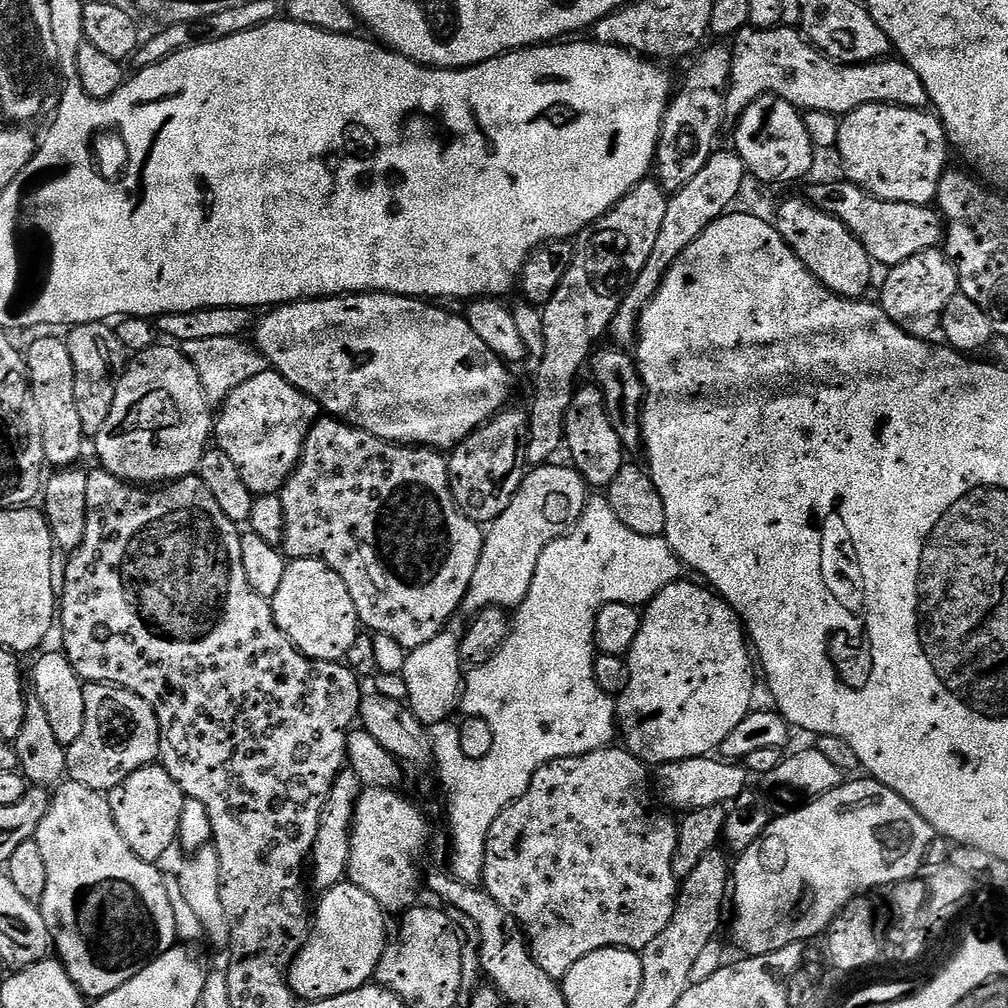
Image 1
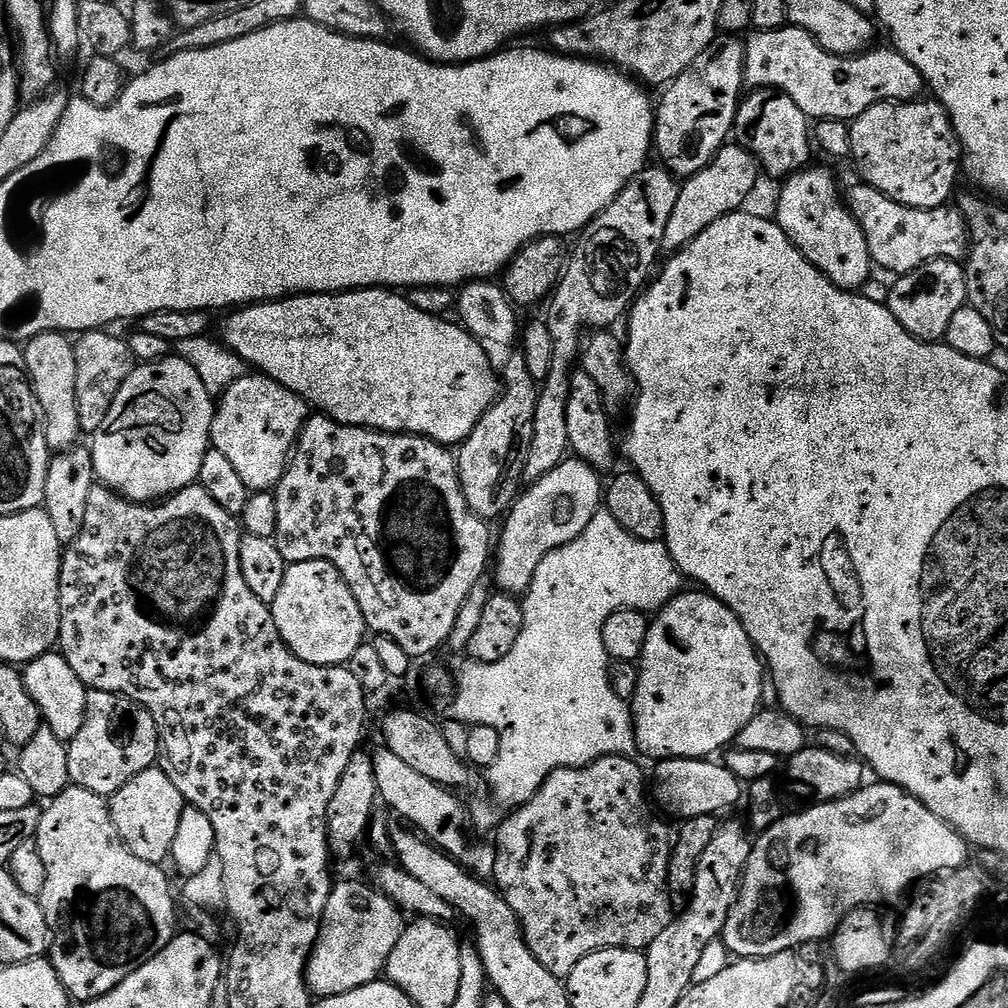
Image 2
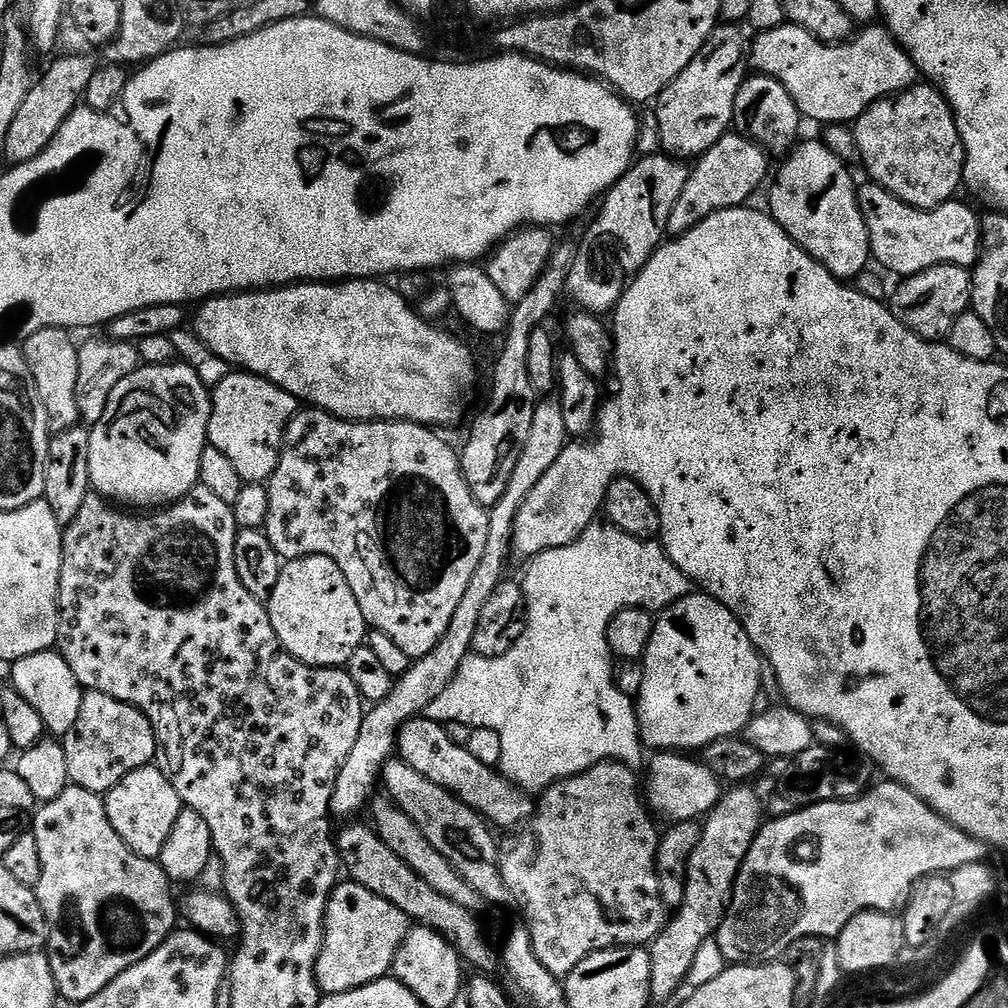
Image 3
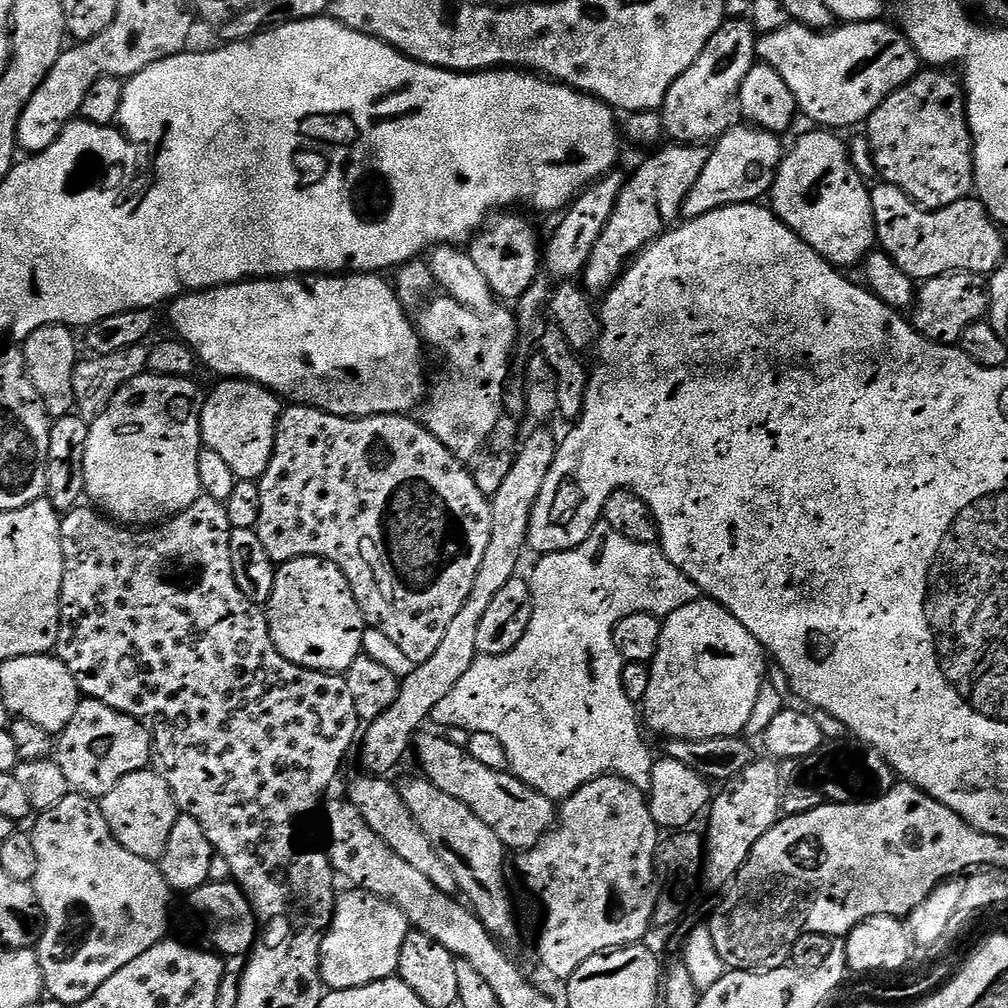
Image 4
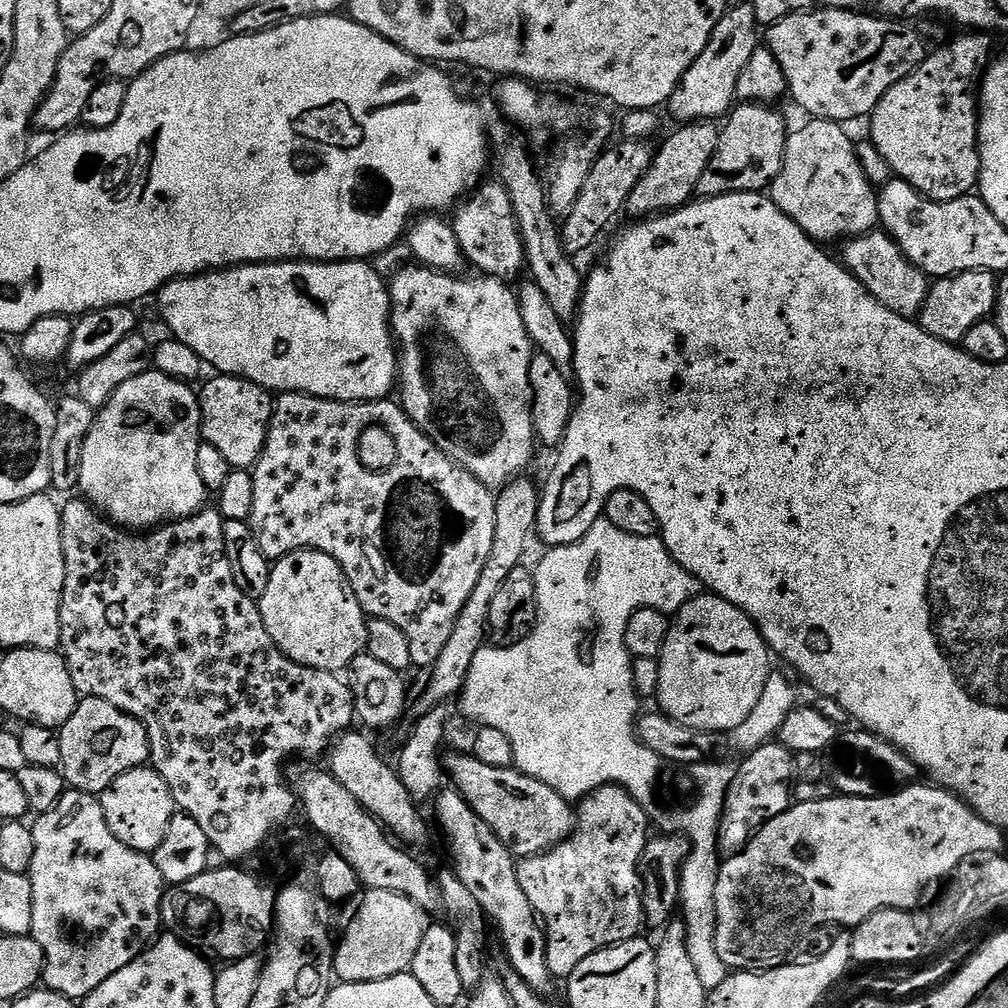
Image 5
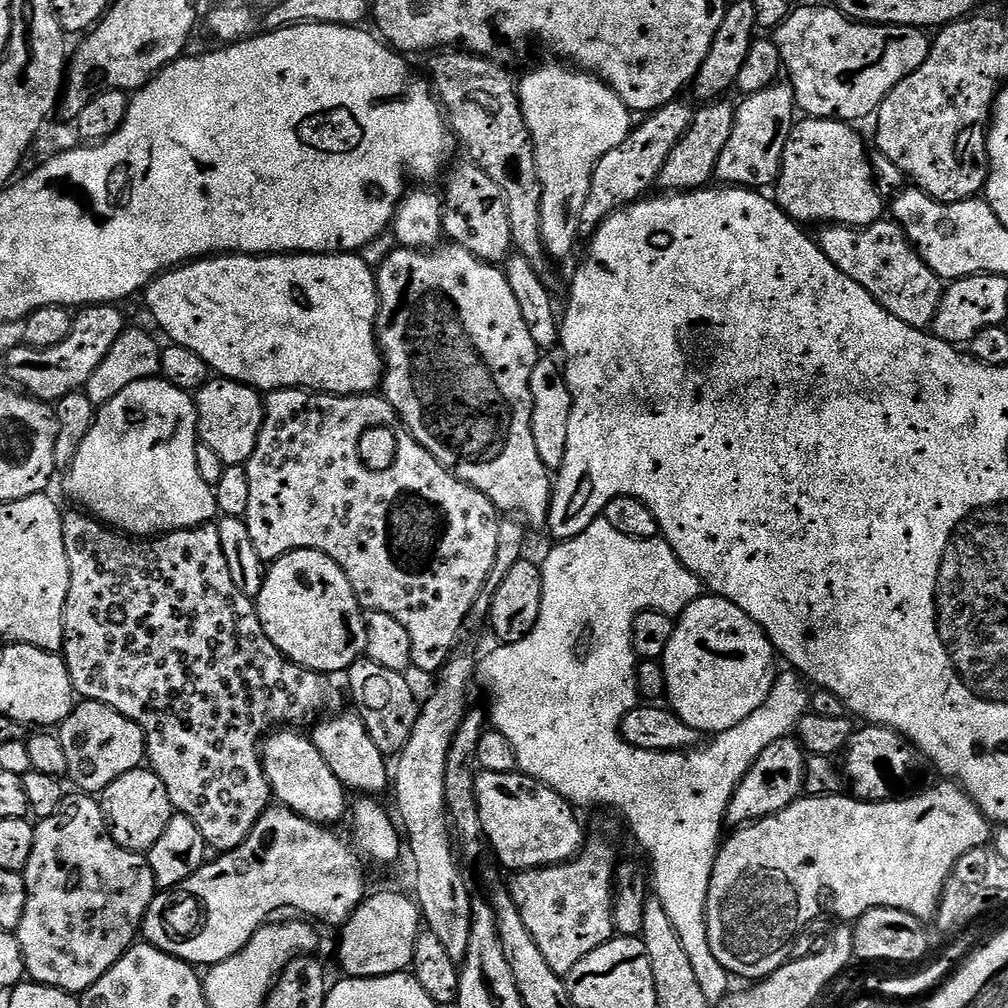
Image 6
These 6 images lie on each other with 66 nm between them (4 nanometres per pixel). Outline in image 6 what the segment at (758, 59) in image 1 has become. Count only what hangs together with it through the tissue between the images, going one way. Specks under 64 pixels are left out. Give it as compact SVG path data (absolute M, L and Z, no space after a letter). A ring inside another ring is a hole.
M835 6L828 8L796 8L789 11L786 22L774 29L774 39L787 83L796 95L796 106L805 117L817 120L843 120L857 122L873 115L880 103L922 62L926 62L930 47L927 31L906 26L885 24L857 24L848 20Z

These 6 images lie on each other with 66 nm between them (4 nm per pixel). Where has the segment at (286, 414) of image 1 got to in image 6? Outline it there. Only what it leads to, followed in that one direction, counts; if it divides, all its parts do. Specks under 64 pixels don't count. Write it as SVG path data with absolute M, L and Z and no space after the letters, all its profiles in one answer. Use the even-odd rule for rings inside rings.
M212 378L204 388L195 393L194 399L199 443L210 446L210 450L214 450L214 454L218 454L218 458L222 458L225 466L229 464L247 465L249 458L254 454L254 446L258 446L258 434L262 430L264 421L264 400L261 393L248 384L240 384L236 380Z

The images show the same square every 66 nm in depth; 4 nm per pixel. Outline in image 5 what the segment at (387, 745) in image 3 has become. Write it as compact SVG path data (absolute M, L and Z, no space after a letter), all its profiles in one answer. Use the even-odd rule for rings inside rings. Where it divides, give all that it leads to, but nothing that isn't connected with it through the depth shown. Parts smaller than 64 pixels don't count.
M513 478L504 485L503 488L499 489L498 495L496 496L496 509L494 510L494 546L490 546L490 558L486 558L486 566L482 566L482 575L478 578L478 583L474 586L474 594L470 594L470 598L466 598L466 606L462 606L462 614L458 614L458 618L454 622L454 630L450 630L450 638L446 638L446 646L442 649L442 654L438 654L438 662L434 662L431 666L430 671L427 673L428 676L428 685L424 688L424 693L420 697L415 697L414 708L416 704L416 713L417 717L425 716L427 712L433 711L440 706L440 702L450 696L455 697L457 693L463 689L466 678L470 674L470 666L474 663L474 654L478 654L480 649L485 647L486 644L486 635L488 633L488 619L490 618L490 602L494 602L495 596L498 595L498 589L501 588L502 582L506 582L506 577L513 572L516 568L521 567L525 563L524 560L524 551L528 548L528 539L533 539L534 533L536 531L536 519L538 518L538 510L540 509L540 492L538 491L538 484L529 478Z

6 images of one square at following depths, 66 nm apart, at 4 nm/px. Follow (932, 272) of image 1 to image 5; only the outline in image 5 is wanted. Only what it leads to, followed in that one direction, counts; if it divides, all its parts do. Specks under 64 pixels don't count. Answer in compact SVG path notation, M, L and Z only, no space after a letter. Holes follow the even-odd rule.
M963 272L957 276L941 276L929 287L918 323L926 334L947 344L959 345L966 330L989 319L996 310L998 276L995 272Z

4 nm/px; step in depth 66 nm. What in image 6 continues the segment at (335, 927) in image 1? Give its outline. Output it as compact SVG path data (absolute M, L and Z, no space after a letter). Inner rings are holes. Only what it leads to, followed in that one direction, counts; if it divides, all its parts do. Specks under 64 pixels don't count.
M376 892L365 895L364 901L354 910L352 917L342 925L340 936L340 964L344 967L343 975L348 978L374 978L389 976L395 972L411 969L416 940L422 935L422 917L420 905L411 895L403 896L400 892Z

